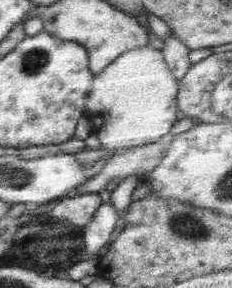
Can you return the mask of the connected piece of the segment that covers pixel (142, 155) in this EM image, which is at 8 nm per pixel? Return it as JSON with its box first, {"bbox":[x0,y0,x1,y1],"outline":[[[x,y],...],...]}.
{"bbox":[63,118,197,198],"outline":[[[193,118],[176,120],[170,131],[166,135],[162,135],[154,143],[136,146],[124,151],[124,153],[116,153],[116,155],[106,160],[102,171],[96,177],[92,177],[84,185],[78,185],[76,189],[63,197],[71,198],[85,193],[98,193],[101,189],[108,188],[109,183],[114,178],[120,178],[120,181],[122,181],[132,174],[138,174],[138,177],[142,177],[144,173],[151,172],[158,167],[174,136],[192,129],[195,122],[197,121]]]}

